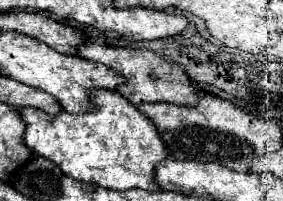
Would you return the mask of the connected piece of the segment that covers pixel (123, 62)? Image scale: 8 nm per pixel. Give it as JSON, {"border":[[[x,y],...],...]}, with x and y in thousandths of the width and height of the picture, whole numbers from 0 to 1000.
{"border":[[[290,214],[290,224],[276,224],[269,274],[297,284],[297,294],[318,294],[318,303],[367,313],[396,353],[424,363],[445,403],[431,423],[417,423],[410,453],[438,493],[473,512],[473,522],[495,522],[495,512],[558,512],[558,502],[629,512],[629,522],[686,522],[693,512],[700,443],[678,423],[678,403],[664,393],[650,343],[636,323],[622,323],[622,313],[601,313],[601,303],[558,284],[537,254],[375,234],[375,224],[346,224],[346,214],[311,214],[311,224]]]}

